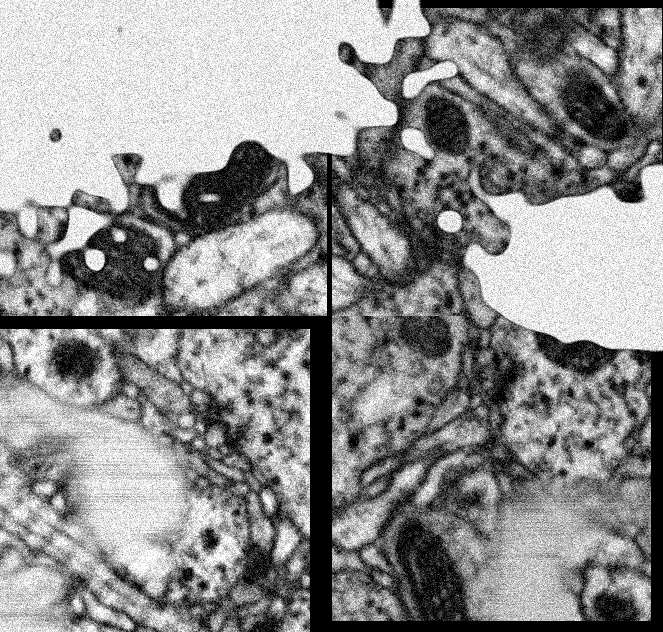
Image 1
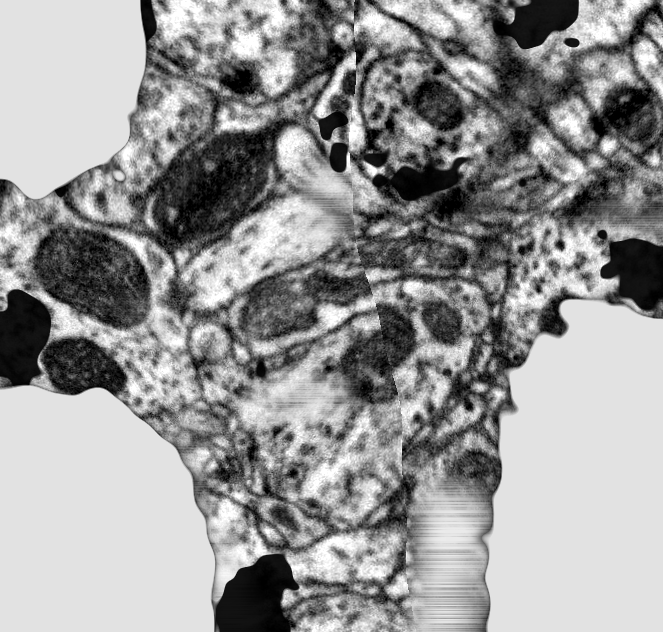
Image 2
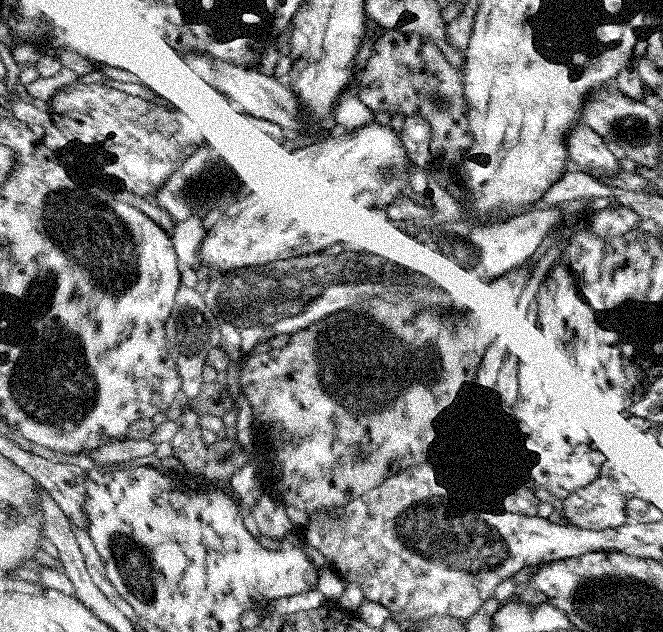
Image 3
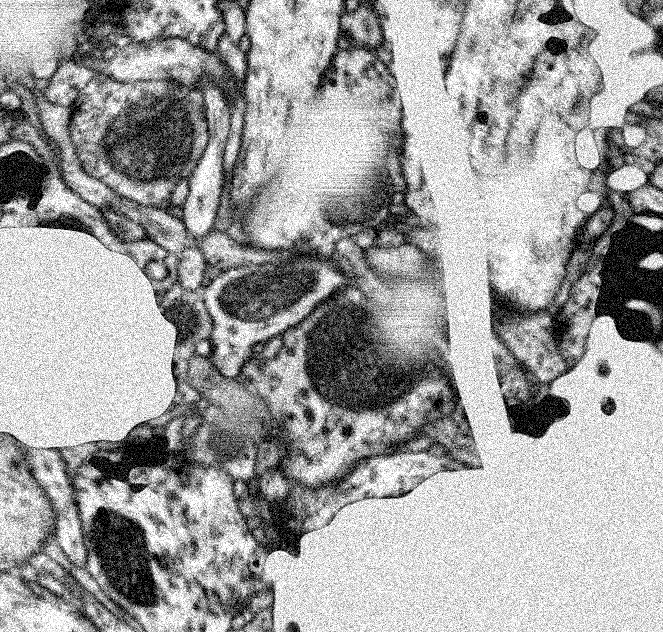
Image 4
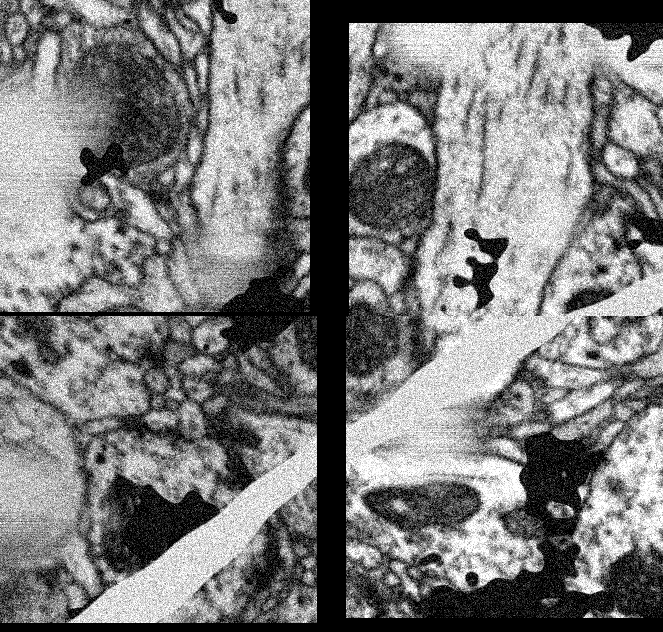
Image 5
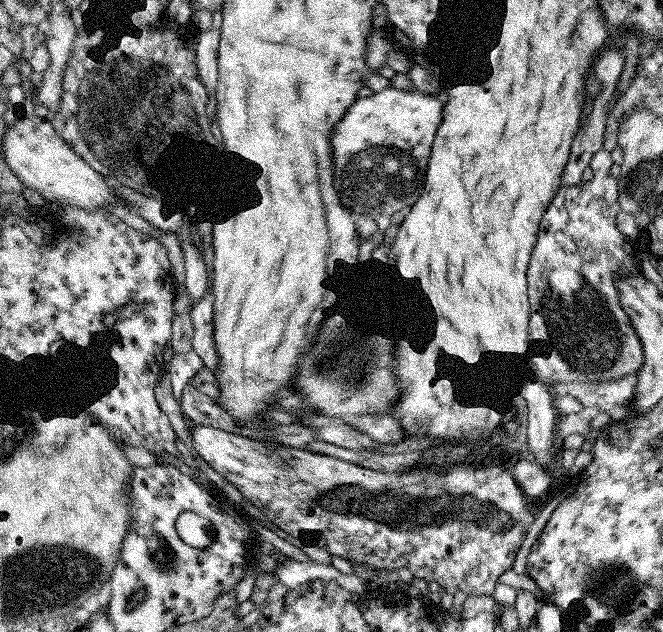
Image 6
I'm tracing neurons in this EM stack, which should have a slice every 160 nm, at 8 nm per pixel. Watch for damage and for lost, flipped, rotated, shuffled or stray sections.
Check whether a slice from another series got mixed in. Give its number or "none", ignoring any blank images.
none

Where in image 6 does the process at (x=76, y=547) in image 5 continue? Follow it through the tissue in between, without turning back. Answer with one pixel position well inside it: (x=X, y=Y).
(x=100, y=626)

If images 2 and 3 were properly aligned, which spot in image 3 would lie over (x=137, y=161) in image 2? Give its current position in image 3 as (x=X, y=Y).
(x=133, y=155)

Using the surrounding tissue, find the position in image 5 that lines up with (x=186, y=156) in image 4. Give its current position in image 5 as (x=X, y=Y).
(x=161, y=131)

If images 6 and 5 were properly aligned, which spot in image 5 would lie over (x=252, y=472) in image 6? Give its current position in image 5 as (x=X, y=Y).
(x=245, y=439)

